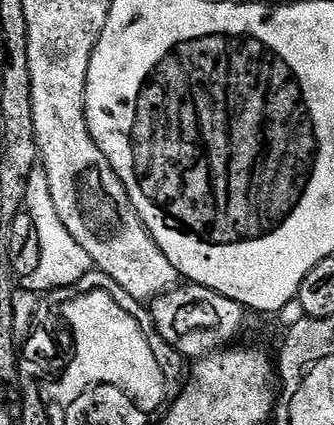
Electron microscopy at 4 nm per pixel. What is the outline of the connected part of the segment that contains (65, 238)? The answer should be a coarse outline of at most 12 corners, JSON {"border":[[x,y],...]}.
{"border":[[30,173],[24,211],[38,232],[38,269],[23,290],[75,288],[92,258],[62,225],[50,181]]}

